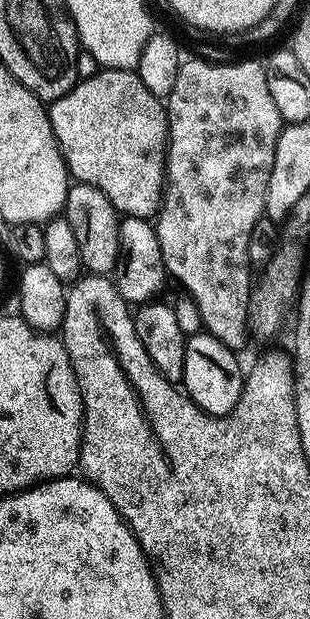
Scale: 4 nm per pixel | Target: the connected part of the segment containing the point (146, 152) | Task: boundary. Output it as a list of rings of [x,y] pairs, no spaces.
[[[99,68],[96,75],[81,78],[78,84],[73,85],[63,97],[49,102],[48,112],[50,115],[50,122],[52,123],[54,138],[58,144],[58,149],[62,153],[64,163],[66,164],[66,171],[75,182],[96,187],[110,200],[112,207],[118,210],[119,214],[127,217],[144,217],[147,219],[153,218],[155,214],[157,214],[158,207],[162,203],[162,195],[166,183],[166,146],[168,144],[166,107],[160,98],[156,95],[152,95],[152,91],[148,91],[148,87],[144,87],[144,83],[140,80],[135,70]]]

